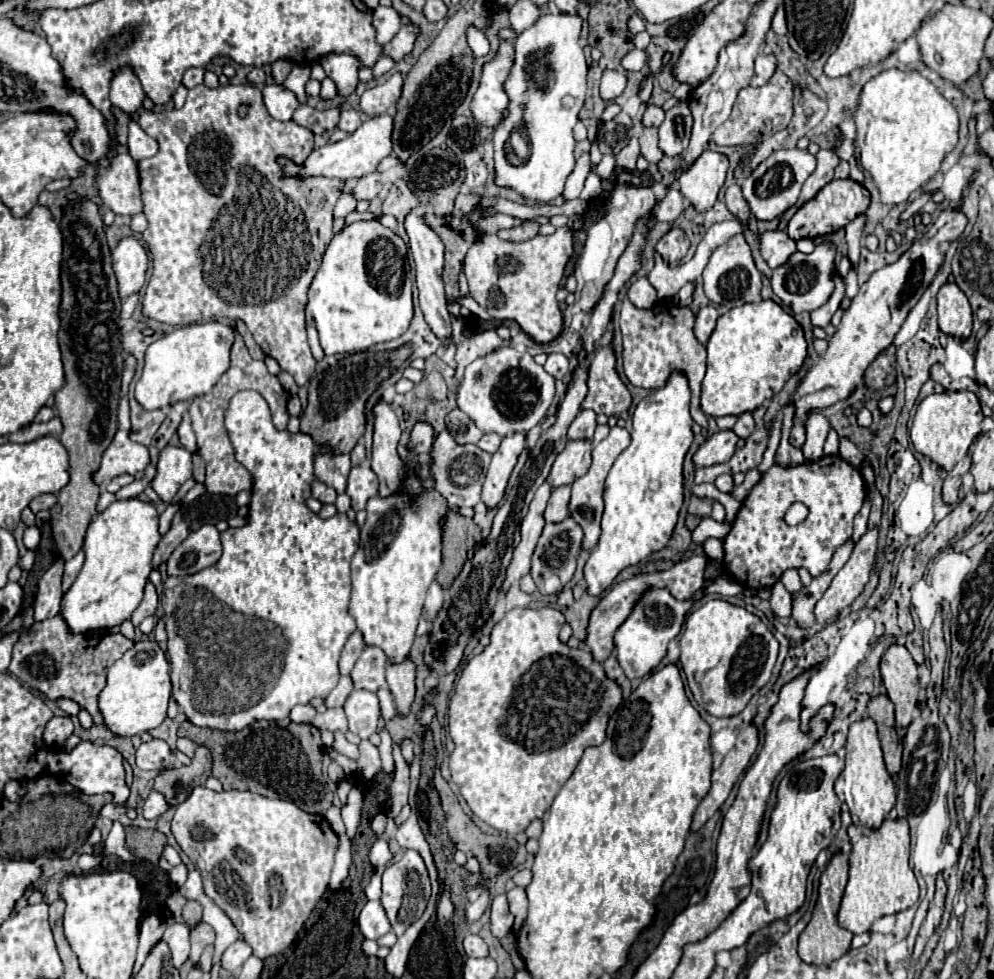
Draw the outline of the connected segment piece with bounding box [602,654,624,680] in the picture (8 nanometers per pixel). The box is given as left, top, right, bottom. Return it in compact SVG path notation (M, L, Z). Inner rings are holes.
M614 654L602 664L604 666L604 672L606 672L606 676L610 678L610 680L618 680L624 672L622 672L622 668L620 668L620 664L614 660Z

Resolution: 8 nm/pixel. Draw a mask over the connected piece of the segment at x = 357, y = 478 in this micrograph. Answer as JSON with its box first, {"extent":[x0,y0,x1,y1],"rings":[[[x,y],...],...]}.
{"extent":[346,464,378,512],"rings":[[[360,464],[350,470],[346,494],[352,498],[352,508],[356,512],[364,510],[366,500],[378,494],[378,478],[374,476],[374,472],[368,464]]]}

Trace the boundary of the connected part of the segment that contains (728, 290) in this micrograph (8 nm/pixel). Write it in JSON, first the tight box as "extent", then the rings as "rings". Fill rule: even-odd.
{"extent":[702,234,762,308],"rings":[[[744,234],[732,236],[726,244],[718,246],[714,250],[714,254],[710,256],[710,260],[702,272],[702,278],[704,278],[704,292],[706,292],[708,300],[712,300],[714,304],[724,304],[726,308],[736,308],[738,304],[762,300],[762,296],[760,296],[762,272],[758,272],[754,266],[752,250],[750,250]]]}

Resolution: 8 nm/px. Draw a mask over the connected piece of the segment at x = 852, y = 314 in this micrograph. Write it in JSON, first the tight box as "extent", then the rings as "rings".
{"extent":[790,210,966,448],"rings":[[[944,210],[940,218],[934,222],[934,226],[914,244],[910,250],[906,250],[898,262],[884,266],[882,270],[874,272],[866,284],[860,286],[856,298],[852,300],[852,306],[844,312],[842,322],[832,338],[828,338],[828,350],[818,360],[816,366],[808,370],[808,374],[802,378],[794,394],[790,396],[790,402],[794,404],[794,424],[790,430],[790,444],[796,448],[802,448],[806,440],[806,428],[804,422],[810,414],[810,410],[822,410],[830,408],[836,402],[848,398],[858,382],[864,376],[864,370],[870,366],[870,362],[894,342],[896,332],[900,330],[902,322],[906,320],[908,312],[916,306],[920,300],[924,288],[932,282],[936,270],[940,268],[944,260],[944,242],[956,240],[966,226],[966,216],[954,210]]]}

